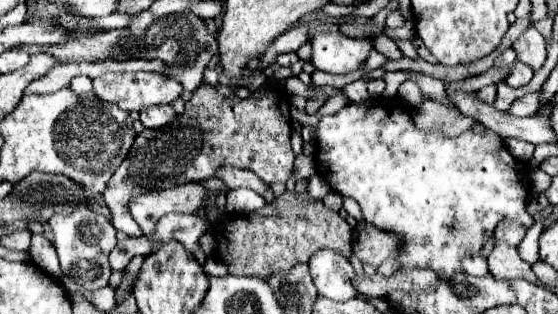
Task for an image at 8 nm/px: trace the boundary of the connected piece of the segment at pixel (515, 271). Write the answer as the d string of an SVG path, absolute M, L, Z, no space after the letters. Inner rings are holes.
M497 243L487 259L489 259L489 273L495 279L527 279L539 285L539 279L531 271L531 265L519 257L515 247L509 247L507 243Z

